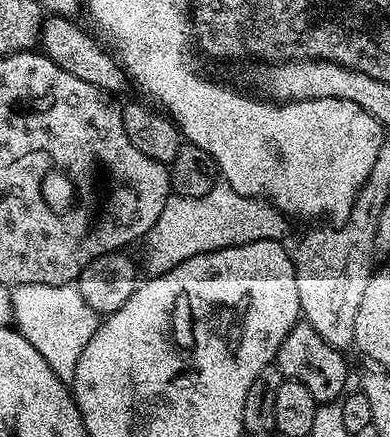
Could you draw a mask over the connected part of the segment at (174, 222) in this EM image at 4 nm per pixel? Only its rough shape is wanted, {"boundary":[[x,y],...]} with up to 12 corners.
{"boundary":[[218,183],[169,196],[148,273],[194,255],[280,241],[285,214]]}

